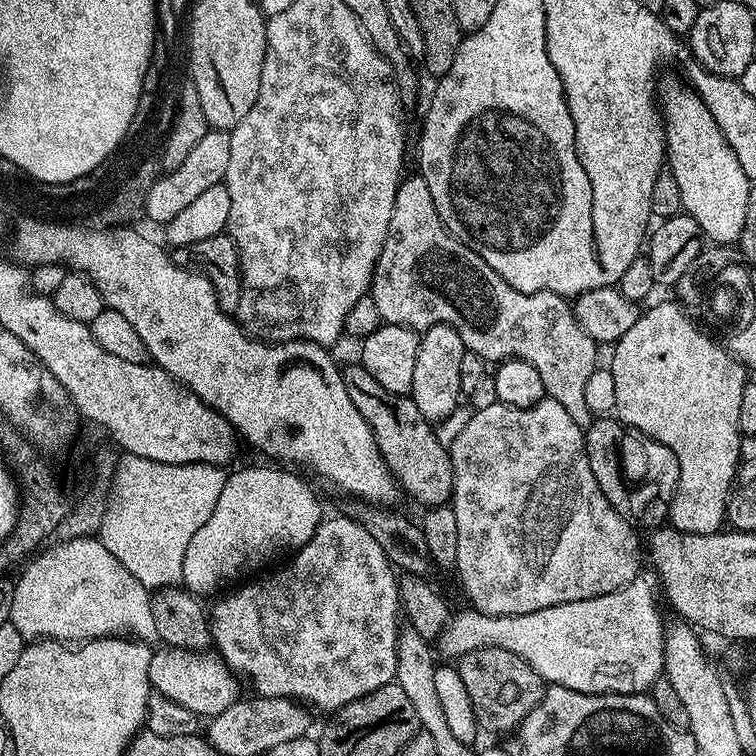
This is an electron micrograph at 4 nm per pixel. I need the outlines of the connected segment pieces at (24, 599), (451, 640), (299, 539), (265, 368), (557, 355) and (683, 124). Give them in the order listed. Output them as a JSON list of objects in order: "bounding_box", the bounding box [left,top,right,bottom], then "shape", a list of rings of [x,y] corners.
[{"bounding_box":[10,536,158,646],"shape":[[[91,536],[78,537],[76,540],[65,540],[53,545],[49,552],[41,551],[33,555],[23,565],[24,573],[14,580],[10,623],[26,642],[87,642],[103,640],[106,636],[118,636],[139,640],[149,646],[157,643],[158,630],[154,623],[149,589],[144,588],[142,582],[138,582],[138,578],[134,578],[134,574],[126,570],[126,566],[122,566],[122,562],[118,562],[118,558],[110,554],[110,550],[106,550],[100,539]]]},{"bounding_box":[438,570,666,696],"shape":[[[644,570],[640,575],[626,586],[622,586],[618,590],[614,590],[610,594],[602,594],[598,598],[586,598],[582,602],[562,602],[562,606],[546,606],[546,610],[534,610],[530,614],[510,614],[509,616],[491,616],[490,614],[482,614],[475,610],[467,610],[468,612],[460,612],[451,617],[448,625],[440,631],[438,637],[438,652],[441,657],[445,656],[445,661],[456,662],[461,656],[470,654],[479,648],[501,648],[502,650],[510,650],[512,654],[518,654],[518,658],[522,658],[522,662],[526,662],[526,666],[530,666],[538,673],[545,685],[566,686],[566,690],[578,690],[582,694],[590,694],[591,696],[604,696],[607,692],[614,692],[621,696],[630,696],[633,694],[644,694],[651,689],[653,682],[661,679],[664,670],[664,633],[666,631],[666,623],[660,617],[660,604],[656,601],[656,590],[658,594],[658,577],[655,571]]]},{"bounding_box":[182,466,322,598],"shape":[[[280,466],[268,467],[272,468],[240,468],[233,476],[231,473],[225,479],[222,494],[218,494],[218,506],[214,506],[214,514],[210,514],[206,526],[202,526],[202,530],[190,538],[190,546],[186,546],[186,558],[182,558],[182,584],[197,597],[204,598],[207,592],[216,592],[224,587],[227,589],[251,577],[256,574],[251,572],[266,567],[279,556],[295,554],[302,546],[306,546],[306,542],[310,542],[310,538],[314,538],[322,519],[320,500],[315,490],[293,471]]]},{"bounding_box":[15,223,398,505],"shape":[[[31,223],[28,226],[20,227],[20,236],[16,240],[15,249],[24,260],[35,260],[37,264],[62,264],[65,269],[79,272],[87,276],[89,280],[94,281],[105,305],[118,310],[118,314],[122,314],[122,318],[126,318],[126,322],[130,322],[130,326],[134,326],[138,338],[142,338],[142,342],[146,346],[148,360],[155,364],[157,368],[166,370],[166,374],[173,376],[179,384],[190,389],[206,407],[213,408],[215,412],[222,414],[222,418],[226,418],[226,422],[230,422],[230,426],[236,431],[237,437],[243,443],[245,440],[250,447],[257,448],[262,455],[269,456],[272,459],[269,461],[279,462],[281,465],[291,466],[296,470],[302,470],[298,468],[312,468],[314,475],[329,480],[338,491],[345,492],[348,496],[357,496],[360,500],[368,500],[364,502],[369,505],[395,505],[396,492],[398,493],[396,477],[386,466],[386,462],[378,450],[378,442],[374,440],[374,434],[370,430],[366,418],[362,418],[362,414],[358,414],[357,408],[354,407],[354,402],[350,402],[350,394],[346,394],[346,386],[344,385],[344,373],[338,367],[338,364],[336,368],[331,354],[328,353],[331,351],[325,345],[312,344],[309,340],[291,340],[285,344],[269,344],[267,340],[257,340],[255,336],[248,335],[229,313],[222,310],[212,283],[201,272],[194,272],[190,268],[178,266],[173,262],[167,251],[163,252],[150,237],[143,236],[142,233],[135,232],[134,229],[135,227],[132,226],[121,226],[113,229],[110,233],[100,233],[93,236],[92,230],[89,234],[86,234],[83,230],[44,228]]]},{"bounding_box":[370,174,598,429],"shape":[[[412,174],[412,177],[401,179],[396,197],[394,198],[394,210],[390,214],[390,230],[386,230],[386,242],[382,242],[382,250],[378,254],[378,262],[372,271],[372,287],[370,294],[374,298],[374,306],[378,306],[378,314],[381,321],[385,324],[397,324],[403,328],[411,328],[417,333],[423,334],[430,326],[438,326],[445,324],[454,330],[458,330],[458,334],[462,338],[465,349],[467,351],[478,354],[485,362],[499,362],[501,360],[525,360],[530,362],[530,366],[534,366],[534,370],[538,370],[538,374],[542,374],[542,382],[544,383],[544,391],[551,399],[558,402],[558,406],[566,409],[566,414],[570,414],[570,418],[574,418],[574,422],[578,422],[578,426],[587,429],[592,423],[594,417],[590,406],[586,406],[586,378],[590,378],[590,374],[598,367],[596,360],[596,351],[598,345],[596,341],[590,338],[590,334],[586,334],[586,330],[582,330],[582,326],[578,326],[578,322],[572,313],[572,304],[567,299],[553,292],[523,292],[522,290],[514,290],[514,286],[510,286],[510,282],[506,282],[494,270],[490,270],[490,266],[486,266],[486,262],[478,254],[474,254],[474,250],[469,248],[457,240],[455,236],[448,233],[448,229],[440,222],[440,216],[436,212],[434,206],[434,197],[430,194],[430,186],[426,186],[426,182],[418,174]]]},{"bounding_box":[658,80,754,246],"shape":[[[672,80],[658,92],[664,121],[666,168],[678,182],[683,211],[698,222],[701,233],[713,245],[732,246],[739,241],[746,226],[746,206],[754,188],[706,102],[684,84]]]}]

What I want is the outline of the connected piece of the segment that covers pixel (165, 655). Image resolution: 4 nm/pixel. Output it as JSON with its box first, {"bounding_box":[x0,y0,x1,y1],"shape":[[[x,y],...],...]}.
{"bounding_box":[148,647,242,718],"shape":[[[157,647],[150,658],[148,683],[155,695],[184,706],[198,718],[222,714],[222,710],[234,706],[234,702],[242,696],[241,681],[236,673],[229,668],[223,657],[212,650],[188,652],[184,648]]]}

